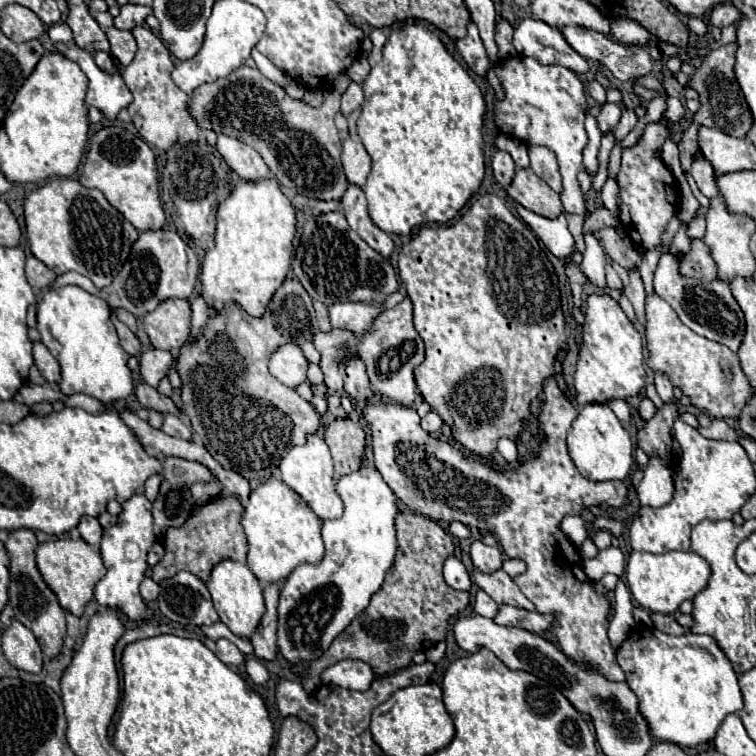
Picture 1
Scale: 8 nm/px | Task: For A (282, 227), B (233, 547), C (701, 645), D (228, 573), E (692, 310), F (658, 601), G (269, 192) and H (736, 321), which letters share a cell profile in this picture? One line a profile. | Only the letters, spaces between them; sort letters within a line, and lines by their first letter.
A G
B
C
D
E H
F

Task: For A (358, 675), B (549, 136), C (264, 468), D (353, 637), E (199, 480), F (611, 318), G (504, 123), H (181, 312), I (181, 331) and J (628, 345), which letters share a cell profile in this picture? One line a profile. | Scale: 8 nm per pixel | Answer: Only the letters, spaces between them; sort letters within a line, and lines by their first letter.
A
B G
C
D
E
F J
H I

